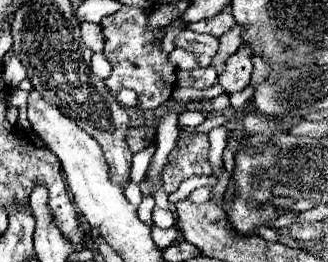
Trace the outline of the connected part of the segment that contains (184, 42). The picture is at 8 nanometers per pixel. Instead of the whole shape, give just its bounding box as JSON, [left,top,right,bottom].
[175,30,219,66]

